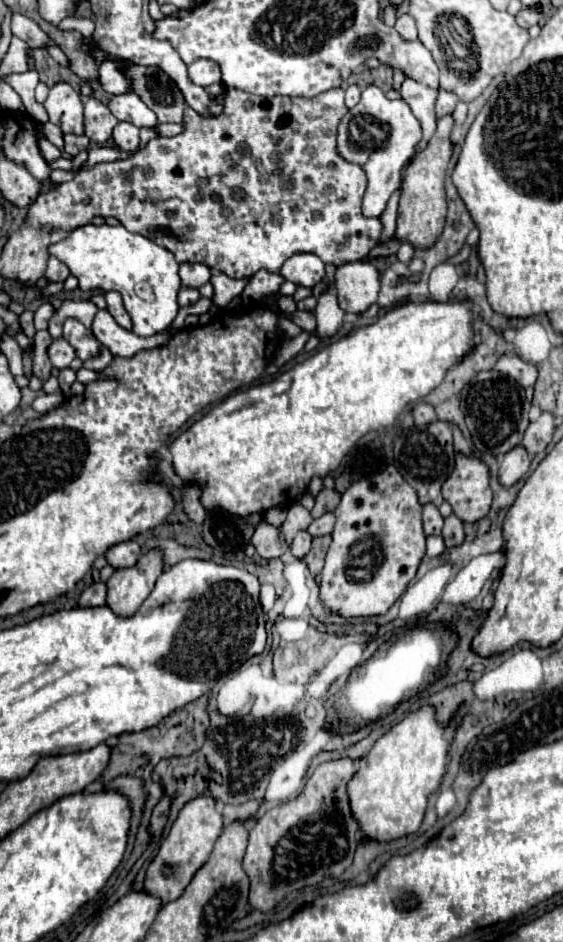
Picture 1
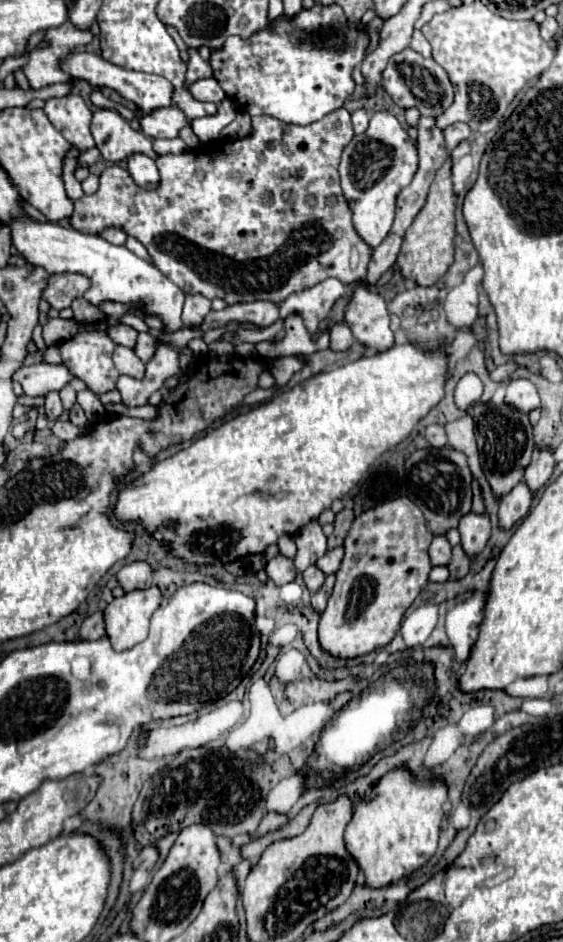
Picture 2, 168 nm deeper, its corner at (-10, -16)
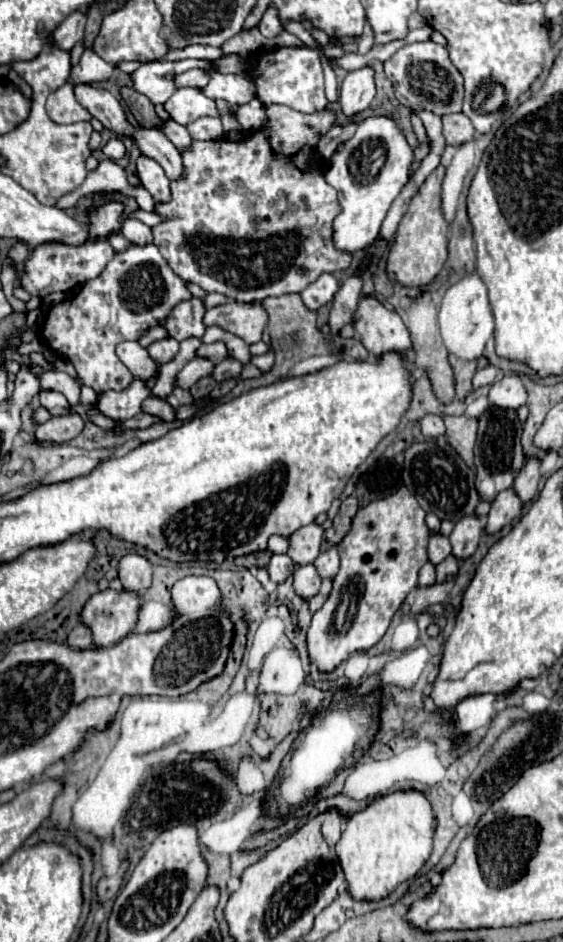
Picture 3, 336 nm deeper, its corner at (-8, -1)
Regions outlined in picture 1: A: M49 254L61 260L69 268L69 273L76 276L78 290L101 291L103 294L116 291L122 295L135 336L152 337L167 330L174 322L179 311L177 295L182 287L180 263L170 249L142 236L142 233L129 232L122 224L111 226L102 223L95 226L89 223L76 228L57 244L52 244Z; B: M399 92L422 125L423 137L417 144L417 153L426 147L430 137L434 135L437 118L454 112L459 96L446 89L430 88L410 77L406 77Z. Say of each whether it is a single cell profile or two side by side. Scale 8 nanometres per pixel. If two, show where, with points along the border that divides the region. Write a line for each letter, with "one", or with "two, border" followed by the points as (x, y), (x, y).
A: one
B: two, border (437, 89), (434, 103), (434, 114), (437, 117)

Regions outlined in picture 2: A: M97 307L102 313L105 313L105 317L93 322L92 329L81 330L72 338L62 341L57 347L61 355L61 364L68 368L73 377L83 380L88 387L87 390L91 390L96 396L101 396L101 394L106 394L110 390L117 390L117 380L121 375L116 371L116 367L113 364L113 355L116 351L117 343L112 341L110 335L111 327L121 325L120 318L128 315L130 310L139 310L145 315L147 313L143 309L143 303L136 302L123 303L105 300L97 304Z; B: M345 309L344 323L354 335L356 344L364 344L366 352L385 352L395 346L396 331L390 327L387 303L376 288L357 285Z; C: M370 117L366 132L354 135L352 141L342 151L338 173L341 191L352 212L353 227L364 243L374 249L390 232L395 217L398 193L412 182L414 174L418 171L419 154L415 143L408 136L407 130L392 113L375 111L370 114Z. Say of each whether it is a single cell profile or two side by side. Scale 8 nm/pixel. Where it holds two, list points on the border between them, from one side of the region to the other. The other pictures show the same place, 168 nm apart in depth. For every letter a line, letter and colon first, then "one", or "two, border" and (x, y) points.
A: one
B: one
C: one

